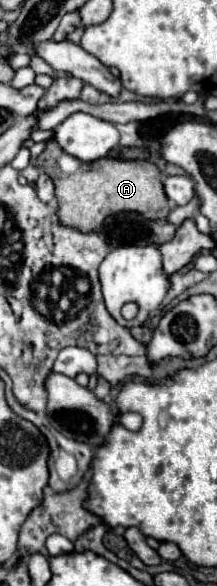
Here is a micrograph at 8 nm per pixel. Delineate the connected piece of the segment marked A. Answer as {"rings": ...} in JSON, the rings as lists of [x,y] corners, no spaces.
{"rings":[[[50,141],[46,149],[38,157],[38,167],[48,173],[56,185],[56,199],[58,199],[58,215],[60,223],[68,227],[76,227],[80,231],[92,231],[108,215],[120,211],[138,211],[148,219],[166,219],[170,213],[170,201],[164,195],[164,185],[160,181],[160,169],[152,161],[128,161],[116,157],[98,159],[92,167],[82,167],[72,175],[66,175],[58,167],[56,143]]]}

